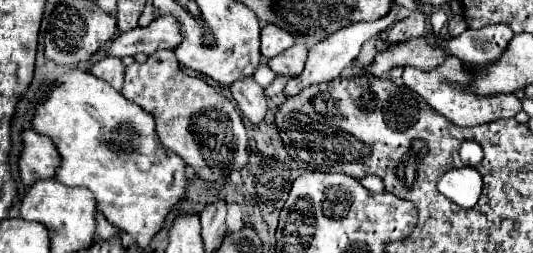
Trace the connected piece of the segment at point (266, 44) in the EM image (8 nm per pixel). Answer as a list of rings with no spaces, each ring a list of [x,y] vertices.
[[[263,26],[261,28],[261,54],[269,60],[277,54],[281,54],[283,50],[291,48],[295,44],[295,38],[279,28],[279,26]]]

